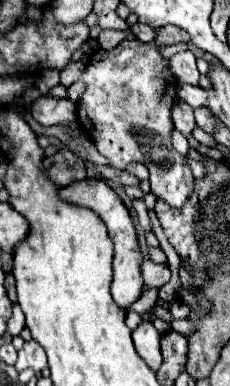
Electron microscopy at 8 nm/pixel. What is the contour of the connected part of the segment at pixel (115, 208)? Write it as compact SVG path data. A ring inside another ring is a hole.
M86 178L80 180L76 184L70 184L66 188L60 188L60 196L62 200L70 202L70 204L78 204L78 206L86 206L92 208L108 226L110 238L114 242L114 280L112 280L112 298L120 308L130 306L132 302L138 300L138 296L142 294L142 274L140 274L140 264L142 264L142 252L138 248L138 236L130 218L128 208L124 206L124 202L118 198L118 194L100 178Z

